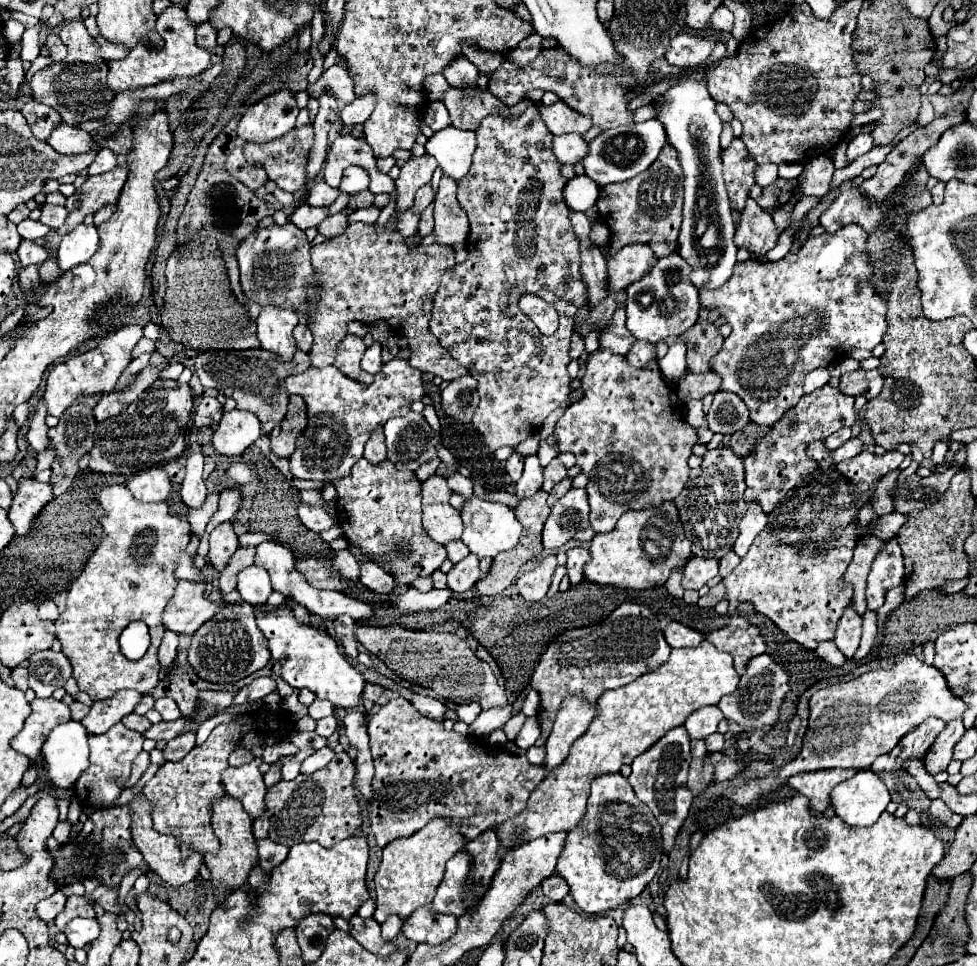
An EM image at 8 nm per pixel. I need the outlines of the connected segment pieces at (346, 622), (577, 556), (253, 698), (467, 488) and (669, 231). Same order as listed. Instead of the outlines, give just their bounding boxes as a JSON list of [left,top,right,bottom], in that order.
[[333,614,359,660],[567,548,589,586],[233,676,277,706],[445,470,473,498],[597,144,683,258]]

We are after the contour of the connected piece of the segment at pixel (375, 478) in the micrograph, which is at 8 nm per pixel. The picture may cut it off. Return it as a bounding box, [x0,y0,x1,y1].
[333,458,447,586]

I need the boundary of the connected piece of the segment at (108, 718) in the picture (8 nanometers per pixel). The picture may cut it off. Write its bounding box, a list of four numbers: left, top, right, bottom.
[81,690,141,734]

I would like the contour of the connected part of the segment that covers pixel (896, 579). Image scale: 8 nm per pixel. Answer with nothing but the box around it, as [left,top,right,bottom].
[867,538,903,612]

